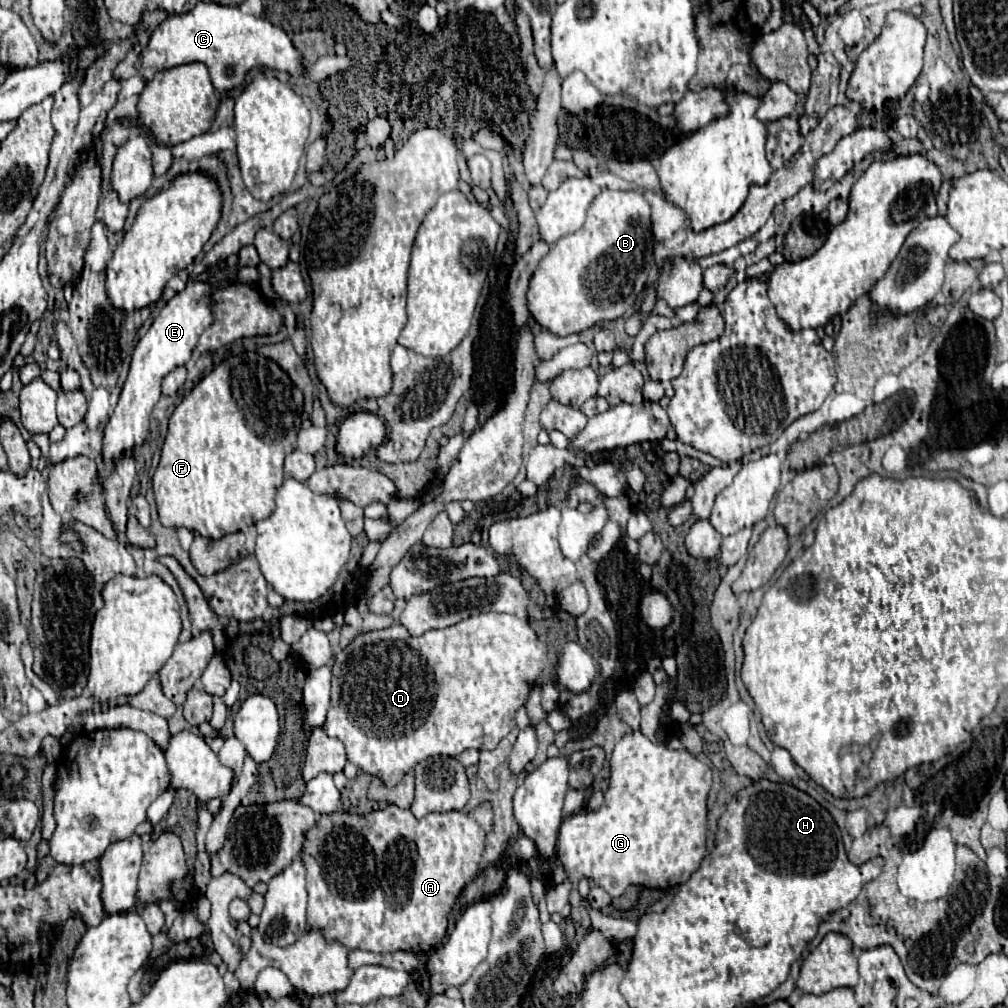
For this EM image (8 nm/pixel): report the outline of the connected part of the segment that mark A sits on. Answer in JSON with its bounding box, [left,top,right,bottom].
[302,803,492,953]

